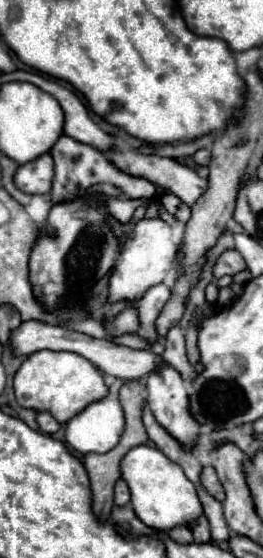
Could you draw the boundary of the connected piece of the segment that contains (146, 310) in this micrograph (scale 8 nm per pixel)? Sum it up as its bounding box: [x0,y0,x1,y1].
[133,283,171,343]

